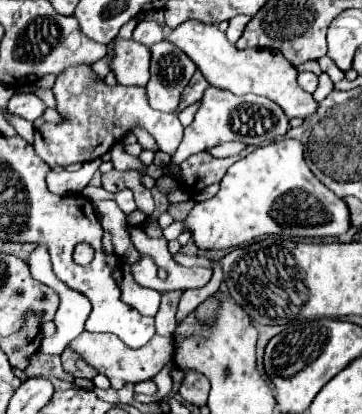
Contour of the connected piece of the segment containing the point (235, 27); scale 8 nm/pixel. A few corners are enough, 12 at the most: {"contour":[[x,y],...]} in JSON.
{"contour":[[235,16],[229,22],[227,38],[231,44],[235,44],[245,24],[251,18],[249,16]]}

